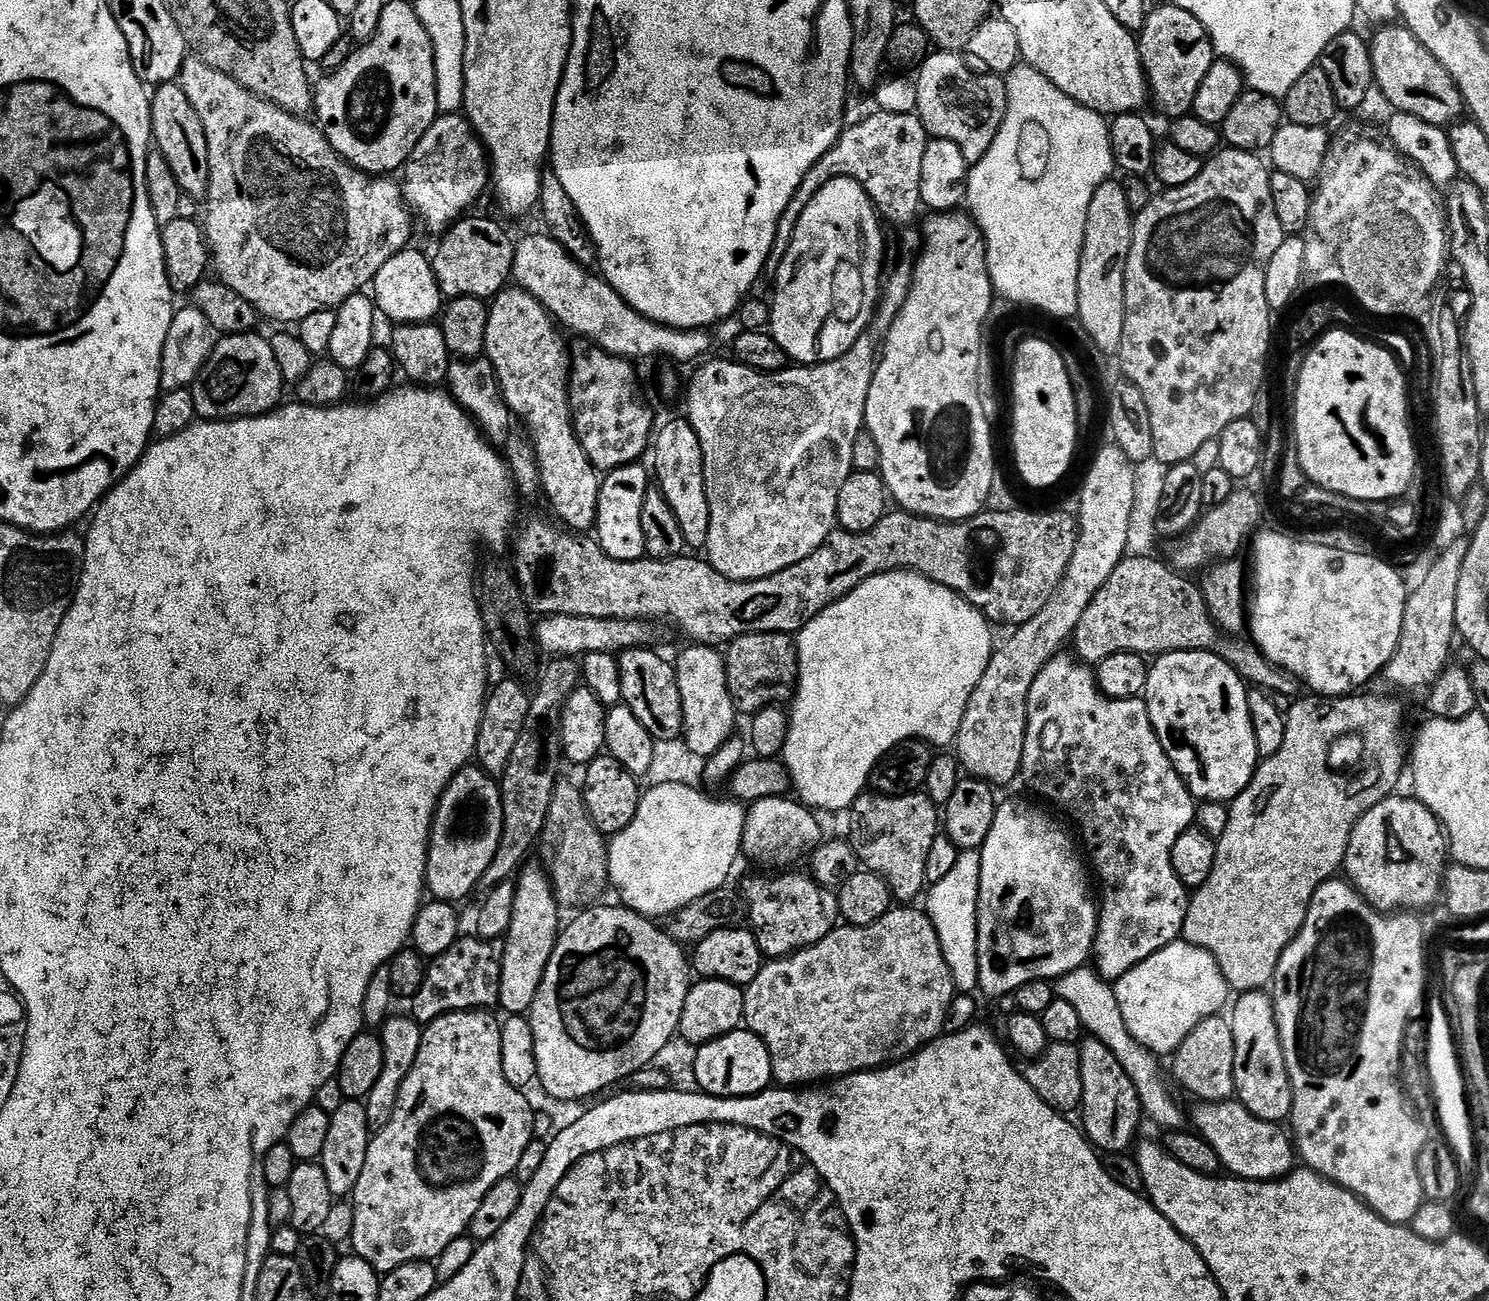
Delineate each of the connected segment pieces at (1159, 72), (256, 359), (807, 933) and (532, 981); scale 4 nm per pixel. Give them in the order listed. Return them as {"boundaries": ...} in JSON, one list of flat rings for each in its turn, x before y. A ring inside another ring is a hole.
{"boundaries":[[[1163,4,1145,17,1139,36,1142,70,1151,97,1153,94,1159,108,1170,116,1180,116,1187,110,1189,113,1201,82,1216,62,1215,49,1204,27,1189,11]],[[231,334,211,345,205,362,197,369,188,389,194,413,201,421,244,419,265,415,281,403,284,381,271,343,255,334]],[[772,874,769,880,748,880,744,884,744,896,756,900,748,920,754,933,757,948,768,958,790,956,816,944,830,930,830,923,824,917,824,900,820,897,821,887,804,876]],[[538,868,524,870,519,873,520,881,514,884,512,921,506,933,508,945,504,948,500,980,498,976,498,1000,500,996,500,1004,508,1014,522,1014,531,1008,562,924,556,917,558,905,551,879]]]}

